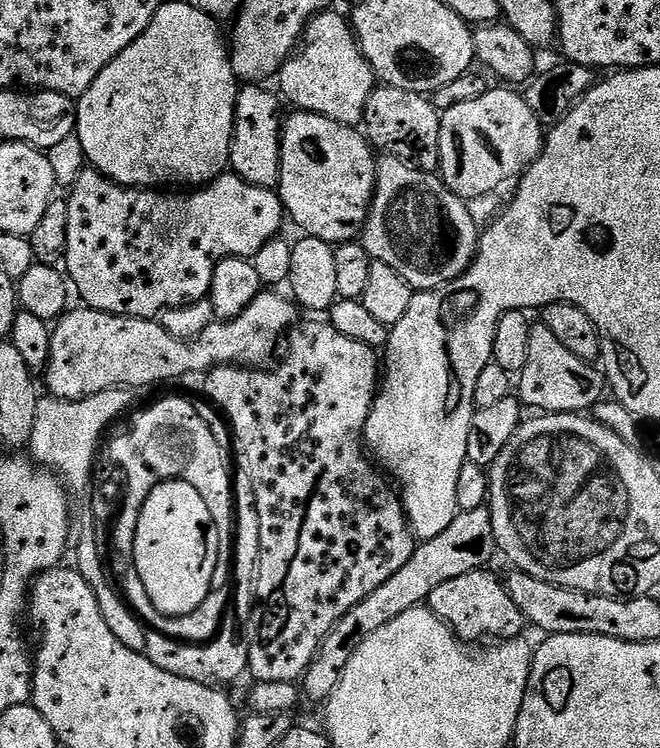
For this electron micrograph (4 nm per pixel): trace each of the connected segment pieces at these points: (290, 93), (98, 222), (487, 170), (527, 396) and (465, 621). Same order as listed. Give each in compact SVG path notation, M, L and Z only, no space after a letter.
M322 11L308 21L298 51L279 70L280 88L278 87L278 92L287 103L289 100L290 103L296 104L292 106L295 106L299 111L313 112L319 116L330 118L334 122L356 126L364 119L366 102L372 91L378 87L378 81L370 62L362 54L360 43L356 40L356 34L352 30L349 17L345 13L343 16L340 12L332 11Z
M88 166L78 174L78 178L72 183L70 191L67 193L68 213L70 214L70 226L66 234L66 250L64 260L66 276L71 287L80 291L80 296L87 307L99 312L109 312L115 316L133 316L139 320L150 320L159 317L168 311L169 308L185 308L191 304L197 304L200 300L209 299L214 282L214 270L224 260L229 260L231 256L241 258L251 258L266 246L266 242L277 239L281 235L280 227L286 224L286 213L284 203L273 189L254 186L250 182L243 180L241 176L235 174L225 174L210 183L197 187L195 190L188 190L185 196L171 196L168 190L153 190L150 188L127 188L125 184L114 182L109 176L103 176L95 168Z
M508 86L489 87L478 98L441 115L438 175L455 196L473 202L527 172L540 156L545 139L545 125L526 106L519 91Z
M543 322L533 323L526 366L518 374L518 399L525 409L536 408L540 414L571 412L584 414L595 409L606 396L606 380L599 367L570 354Z
M475 568L470 574L461 574L459 578L450 578L450 582L442 582L442 586L434 589L426 601L426 607L442 622L446 622L452 633L465 642L484 640L480 642L499 642L515 640L526 628L522 610L510 598L507 583L500 580L494 573L484 568Z

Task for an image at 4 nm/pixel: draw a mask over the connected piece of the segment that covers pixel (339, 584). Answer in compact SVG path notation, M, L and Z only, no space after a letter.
M304 319L292 325L283 349L284 361L273 372L222 364L203 377L205 394L232 423L236 460L252 483L250 500L258 510L260 564L256 567L247 669L256 682L299 681L314 662L326 634L366 594L374 594L382 582L394 578L410 562L418 543L409 529L403 499L370 459L364 442L364 427L382 376L377 349L338 334L327 319Z

